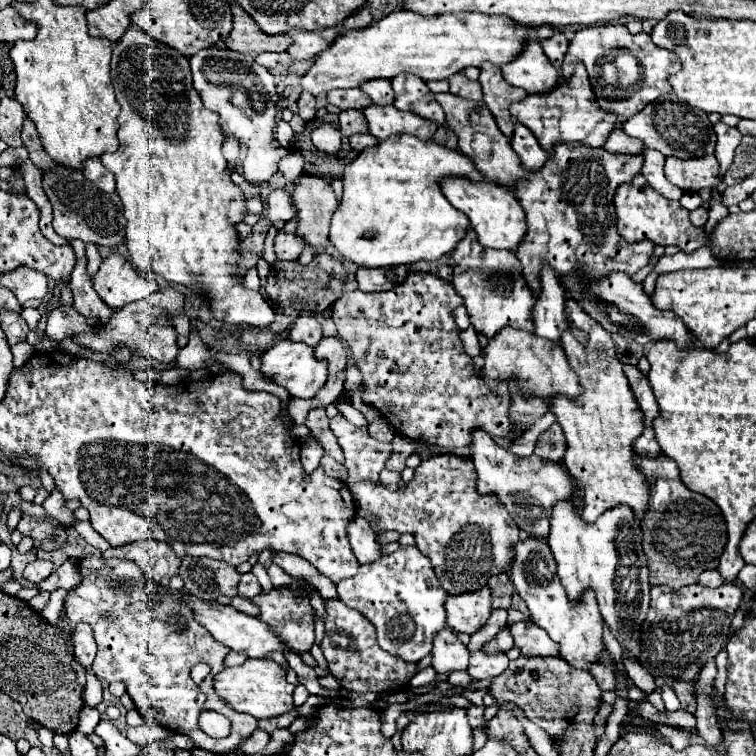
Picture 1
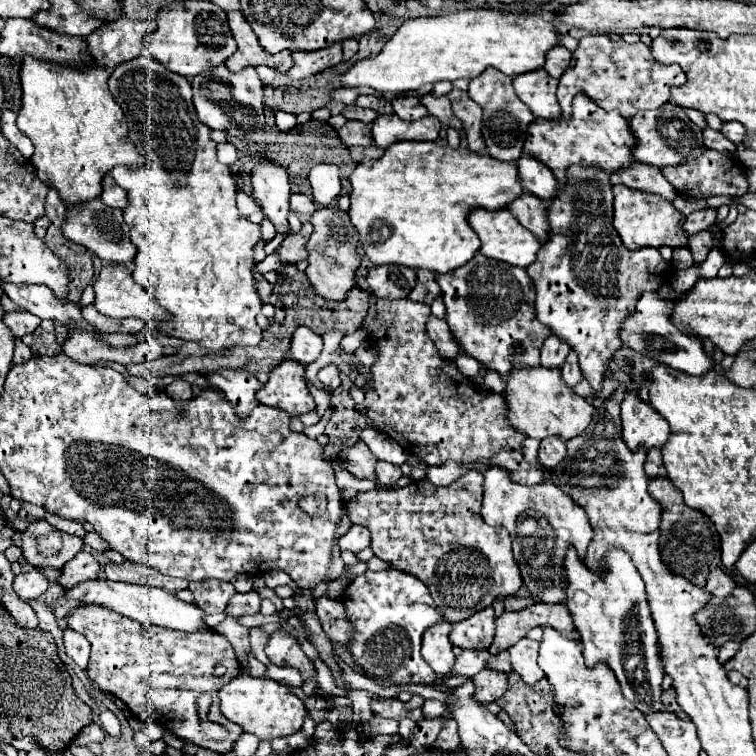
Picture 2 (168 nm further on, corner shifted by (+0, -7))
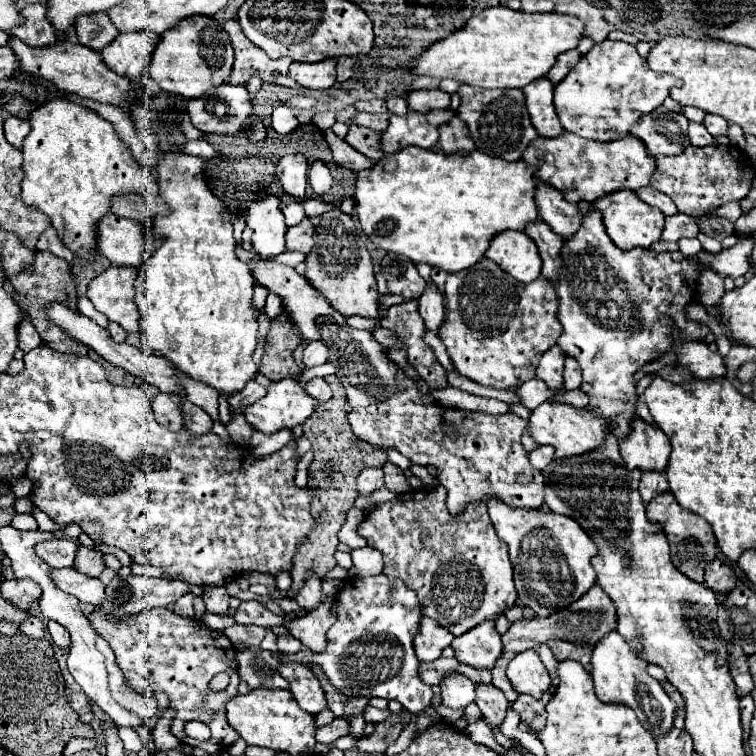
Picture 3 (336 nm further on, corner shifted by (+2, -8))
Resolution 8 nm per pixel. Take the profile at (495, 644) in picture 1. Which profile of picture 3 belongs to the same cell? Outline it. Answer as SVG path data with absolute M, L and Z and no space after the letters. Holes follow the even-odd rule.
M440 658L440 660L434 660L432 664L422 664L420 666L420 678L426 682L426 684L432 684L432 686L440 686L440 682L446 678L448 672L458 672L458 666L460 662L456 658Z

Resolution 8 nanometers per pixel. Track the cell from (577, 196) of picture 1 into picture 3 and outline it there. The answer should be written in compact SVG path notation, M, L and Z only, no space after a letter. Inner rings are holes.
M580 202L578 206L582 212L582 218L580 218L582 224L574 232L572 238L564 240L564 246L560 250L562 274L558 278L558 284L554 284L556 296L558 296L558 320L564 328L564 332L560 336L560 348L566 356L576 358L582 368L580 390L584 390L590 396L588 408L600 412L604 416L604 420L610 422L614 436L622 438L630 430L628 426L630 426L632 418L636 416L634 402L638 400L638 396L634 392L636 382L634 382L632 374L636 370L640 370L642 364L660 358L660 354L666 352L672 344L672 332L668 332L666 328L660 328L660 324L656 324L656 316L672 314L672 320L676 320L680 324L680 328L684 328L684 336L704 338L710 330L684 316L684 306L690 300L694 300L698 270L700 270L700 266L708 266L708 268L716 270L720 276L732 276L732 278L744 276L750 270L750 254L754 248L754 238L752 236L738 238L736 246L726 248L716 256L708 254L706 250L702 250L694 258L684 258L680 252L660 252L658 254L650 248L634 248L630 252L624 252L624 250L620 252L620 248L616 248L616 244L606 234L602 214L596 208L592 208L590 204Z

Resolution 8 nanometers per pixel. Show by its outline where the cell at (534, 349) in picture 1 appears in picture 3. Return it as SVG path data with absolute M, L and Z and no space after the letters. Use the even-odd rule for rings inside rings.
M550 400L530 412L528 430L530 430L530 436L534 438L536 444L550 444L556 448L556 454L554 454L556 458L566 458L566 456L584 454L588 450L598 448L604 440L604 434L608 432L608 426L598 412L592 412L588 408L576 408L566 402L552 402Z

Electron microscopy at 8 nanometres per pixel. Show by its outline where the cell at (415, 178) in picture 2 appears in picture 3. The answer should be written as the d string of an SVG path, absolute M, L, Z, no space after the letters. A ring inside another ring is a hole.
M406 146L406 148L398 150L398 152L384 154L384 158L380 162L376 162L374 168L360 170L358 172L354 200L356 200L356 214L358 214L358 220L360 220L360 226L362 226L364 234L370 238L370 242L376 248L386 250L390 254L406 256L414 264L428 264L428 266L442 268L446 272L460 272L460 270L466 270L472 264L476 264L478 260L484 258L484 252L488 248L488 242L492 240L494 234L498 234L502 230L524 230L524 224L528 224L528 222L532 222L532 220L538 218L538 208L534 204L534 188L536 188L534 172L530 168L526 168L526 164L522 160L518 160L518 162L506 162L506 160L500 160L500 158L494 158L494 156L488 156L488 154L482 154L478 150L468 152L468 154L444 154L444 152L434 152L430 148Z

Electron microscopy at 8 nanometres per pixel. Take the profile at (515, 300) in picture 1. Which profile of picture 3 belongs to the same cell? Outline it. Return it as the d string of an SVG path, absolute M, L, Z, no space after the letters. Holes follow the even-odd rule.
M488 258L456 274L432 268L432 280L440 288L446 306L446 320L438 336L446 344L458 374L490 388L514 388L536 376L540 356L560 336L556 292L552 292L550 280L536 278L528 284L512 280Z

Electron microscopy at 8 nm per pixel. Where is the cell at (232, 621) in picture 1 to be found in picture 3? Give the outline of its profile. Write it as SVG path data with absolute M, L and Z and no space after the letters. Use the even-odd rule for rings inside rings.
M74 568L52 570L52 576L60 588L72 596L76 596L82 604L90 604L94 608L102 606L106 596L106 586L98 578L90 578Z

